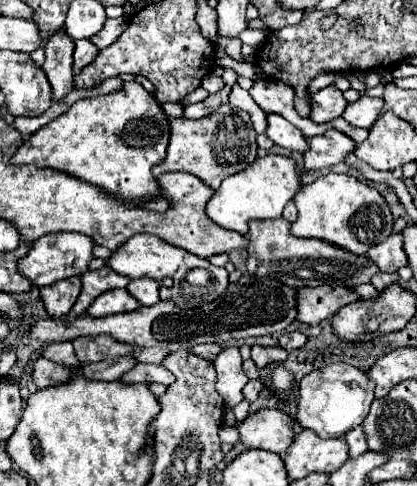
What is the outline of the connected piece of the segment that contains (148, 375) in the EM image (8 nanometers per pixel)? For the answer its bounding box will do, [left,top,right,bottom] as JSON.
[120,364,176,386]

